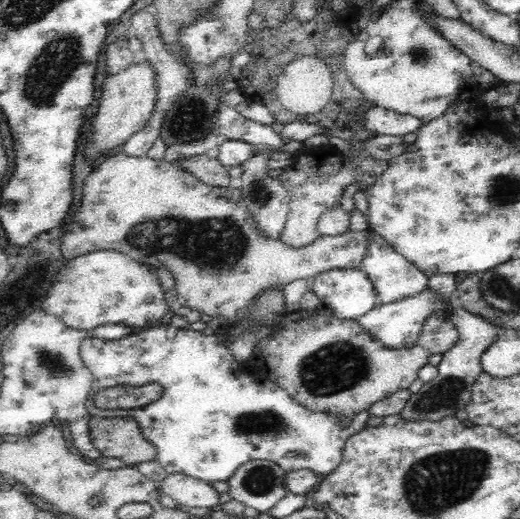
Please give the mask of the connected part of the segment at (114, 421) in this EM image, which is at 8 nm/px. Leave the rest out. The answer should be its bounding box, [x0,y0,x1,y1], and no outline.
[89,417,157,466]

